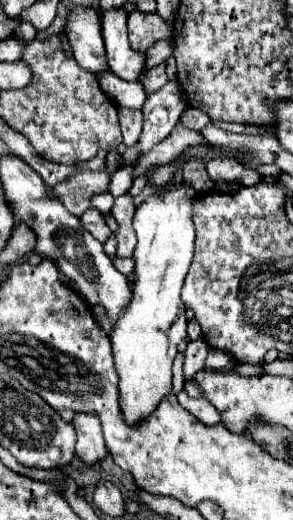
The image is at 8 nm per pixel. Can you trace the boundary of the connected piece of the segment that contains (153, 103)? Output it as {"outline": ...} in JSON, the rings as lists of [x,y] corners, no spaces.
{"outline":[[[175,79],[153,93],[149,93],[147,87],[143,87],[143,89],[147,93],[147,99],[141,107],[143,131],[137,141],[139,157],[145,155],[149,149],[153,149],[157,143],[161,143],[171,133],[171,129],[177,125],[183,109],[187,107],[183,91]]]}

